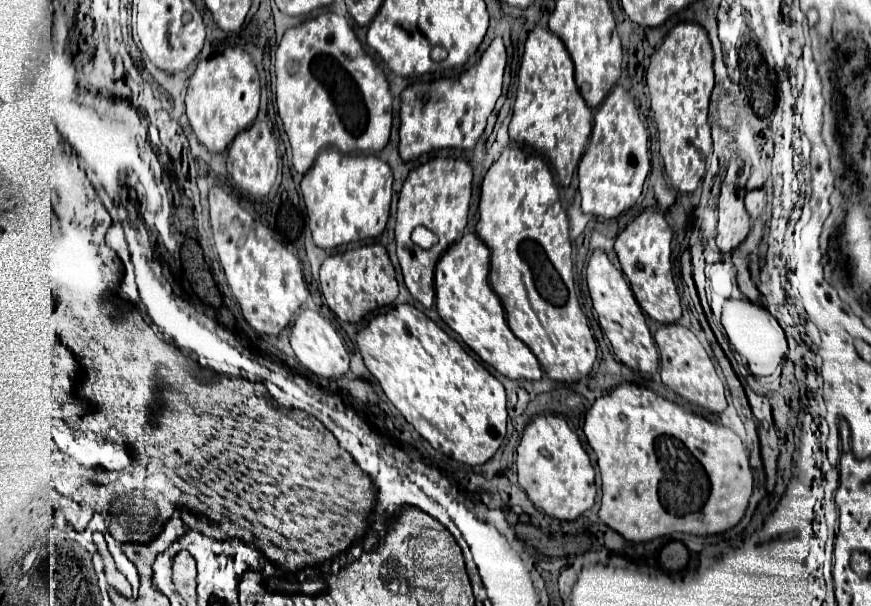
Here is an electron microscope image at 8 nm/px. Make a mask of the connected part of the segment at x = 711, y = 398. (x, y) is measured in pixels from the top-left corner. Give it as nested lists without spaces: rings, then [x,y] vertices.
[[[665,324],[655,332],[655,344],[659,346],[661,354],[661,380],[667,388],[687,402],[703,406],[711,412],[723,412],[727,408],[723,382],[719,380],[709,354],[689,328],[681,324]]]

